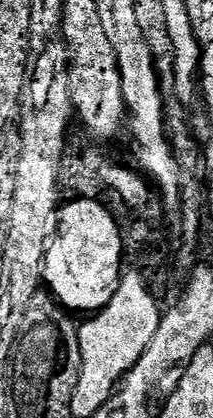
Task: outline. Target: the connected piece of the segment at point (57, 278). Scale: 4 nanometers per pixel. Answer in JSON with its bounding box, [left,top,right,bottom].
[43,198,124,312]

